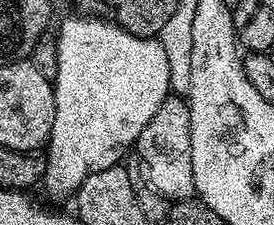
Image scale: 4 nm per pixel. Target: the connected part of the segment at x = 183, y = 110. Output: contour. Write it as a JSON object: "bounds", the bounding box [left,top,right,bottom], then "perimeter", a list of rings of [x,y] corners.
{"bounds":[133,94,195,202],"perimeter":[[[171,94],[165,102],[161,102],[157,114],[149,118],[149,126],[141,130],[133,148],[136,153],[139,151],[139,156],[147,167],[148,182],[167,199],[167,202],[190,200],[195,196],[189,106],[182,95]]]}

